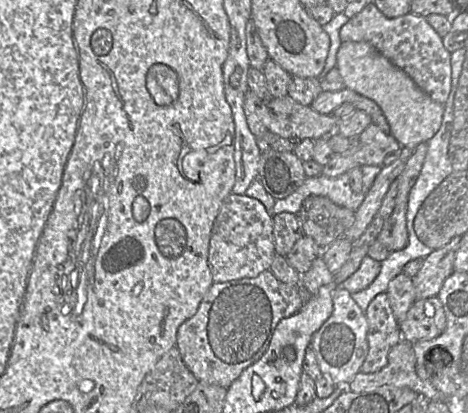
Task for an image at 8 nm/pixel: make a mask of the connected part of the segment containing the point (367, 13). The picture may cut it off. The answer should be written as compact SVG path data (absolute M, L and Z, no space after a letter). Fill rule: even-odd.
M369 1L342 26L339 36L342 43L353 41L371 44L393 65L402 69L423 92L445 105L451 91L451 53L425 17L409 12L396 18L387 18Z

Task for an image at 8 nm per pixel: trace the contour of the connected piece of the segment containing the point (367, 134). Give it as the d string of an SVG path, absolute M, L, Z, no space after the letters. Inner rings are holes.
M371 123L359 136L358 144L348 151L335 154L323 167L321 175L337 177L355 167L374 165L384 167L400 155L402 145Z

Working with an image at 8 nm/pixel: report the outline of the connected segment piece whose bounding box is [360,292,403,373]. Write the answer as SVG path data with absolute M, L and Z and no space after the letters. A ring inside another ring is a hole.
M386 292L374 297L365 315L368 323L368 353L360 372L375 373L387 365L390 350L403 338Z

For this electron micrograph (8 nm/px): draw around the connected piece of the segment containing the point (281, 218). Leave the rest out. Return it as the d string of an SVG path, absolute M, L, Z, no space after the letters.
M282 212L273 215L273 239L275 253L286 256L303 236L297 214Z

